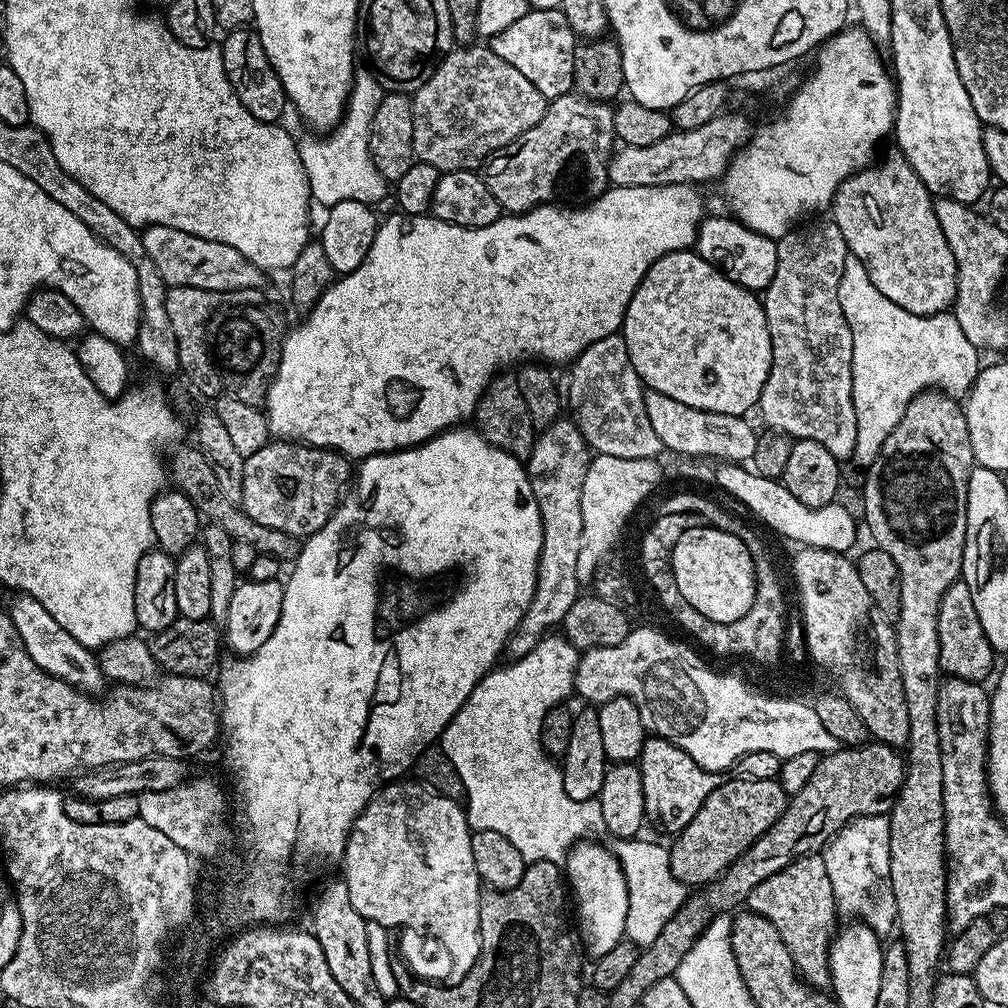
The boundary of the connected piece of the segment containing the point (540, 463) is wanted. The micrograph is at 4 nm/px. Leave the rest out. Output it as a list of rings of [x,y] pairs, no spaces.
[[[564,418],[552,423],[537,435],[532,453],[526,458],[528,476],[532,480],[534,498],[538,502],[538,510],[542,514],[542,550],[538,570],[534,577],[532,600],[518,626],[512,631],[508,639],[506,652],[509,657],[525,656],[538,646],[538,642],[553,631],[555,626],[563,625],[566,610],[574,606],[576,599],[582,595],[582,585],[577,575],[578,549],[582,547],[582,482],[586,478],[590,449],[588,443],[582,438],[571,419]]]

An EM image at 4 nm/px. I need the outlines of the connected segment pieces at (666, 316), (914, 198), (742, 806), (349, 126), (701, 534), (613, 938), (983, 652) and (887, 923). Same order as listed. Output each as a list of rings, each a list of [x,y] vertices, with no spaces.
[[[695,251],[667,252],[662,258],[658,258],[658,262],[654,262],[654,266],[650,266],[650,270],[646,270],[638,290],[630,298],[630,306],[624,315],[622,335],[634,370],[651,391],[661,392],[666,394],[666,398],[674,398],[686,406],[694,406],[698,410],[710,410],[714,414],[744,416],[751,408],[753,411],[759,405],[760,395],[766,386],[766,378],[770,374],[772,365],[772,339],[761,297],[757,293],[748,291],[747,288],[738,286],[730,278],[726,278],[714,265],[706,262],[701,256],[697,256]]]
[[[902,155],[882,160],[842,182],[832,200],[831,219],[842,230],[850,255],[866,266],[870,282],[890,302],[919,316],[948,312],[956,302],[958,266],[938,226],[934,197]]]
[[[747,778],[725,779],[724,783],[719,784],[702,802],[698,814],[690,818],[690,822],[680,832],[675,833],[673,844],[668,848],[670,858],[670,870],[674,878],[678,878],[686,886],[707,886],[734,863],[745,850],[752,845],[784,812],[784,807],[788,805],[789,793],[782,790],[779,779],[771,780],[749,780]]]
[[[357,71],[352,82],[352,91],[348,94],[343,120],[327,134],[312,134],[316,136],[308,136],[299,141],[302,166],[306,170],[312,198],[317,205],[331,206],[338,202],[357,200],[374,206],[390,192],[389,181],[378,174],[368,145],[370,122],[374,122],[374,112],[378,110],[385,94],[384,87],[371,71]]]
[[[711,526],[698,527],[684,532],[672,548],[670,561],[674,582],[682,598],[686,598],[690,606],[698,610],[698,614],[718,624],[728,624],[742,618],[755,602],[756,576],[751,552],[741,545],[740,540],[733,538],[730,533],[719,531]]]
[[[577,842],[572,845],[566,861],[566,884],[571,899],[572,896],[576,899],[576,912],[580,915],[579,939],[583,951],[588,951],[589,957],[595,958],[614,950],[614,946],[625,939],[628,883],[624,877],[624,865],[620,863],[617,853],[607,852],[602,845],[592,843],[596,842]]]
[[[963,578],[952,583],[940,603],[938,642],[940,666],[948,676],[961,676],[963,680],[984,682],[988,675],[993,675],[994,653],[986,638],[986,630],[982,630],[982,622],[978,622],[978,610],[974,610],[974,594],[970,594],[970,586],[966,586]]]
[[[866,815],[850,821],[822,852],[834,892],[837,913],[864,923],[886,936],[897,925],[897,906],[890,881],[890,826],[887,815]]]

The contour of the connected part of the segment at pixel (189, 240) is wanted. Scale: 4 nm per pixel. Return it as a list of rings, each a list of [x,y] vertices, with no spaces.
[[[149,224],[143,229],[142,237],[146,254],[150,262],[154,262],[154,270],[158,270],[165,285],[174,288],[197,288],[207,292],[229,292],[261,287],[261,269],[256,268],[250,262],[250,258],[238,254],[234,246],[210,242],[206,238],[186,234],[186,230],[174,230],[174,226],[157,224]]]

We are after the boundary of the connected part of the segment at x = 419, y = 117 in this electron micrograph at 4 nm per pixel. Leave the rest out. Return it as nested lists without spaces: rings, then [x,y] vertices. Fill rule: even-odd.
[[[456,46],[445,56],[438,67],[434,70],[434,74],[430,74],[430,78],[418,91],[411,93],[412,113],[414,114],[414,157],[421,164],[429,164],[434,166],[440,173],[445,172],[467,172],[476,170],[481,167],[482,162],[496,155],[500,149],[506,147],[510,142],[514,142],[522,134],[526,134],[526,130],[530,130],[534,126],[538,126],[538,122],[542,122],[542,118],[546,114],[549,106],[548,97],[541,94],[538,86],[534,86],[534,82],[530,82],[530,78],[523,76],[518,70],[514,70],[514,66],[510,66],[510,62],[502,62],[502,58],[498,58],[498,54],[492,52],[491,47],[476,48],[477,46]]]

